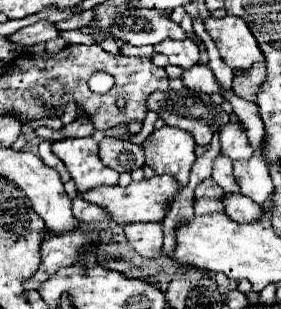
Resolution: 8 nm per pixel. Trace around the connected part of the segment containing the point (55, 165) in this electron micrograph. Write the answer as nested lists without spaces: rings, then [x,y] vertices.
[[[42,141],[40,143],[40,159],[48,165],[48,167],[52,167],[52,169],[56,169],[58,173],[60,173],[60,179],[62,179],[62,183],[66,183],[66,181],[70,181],[70,173],[66,171],[66,167],[64,167],[64,163],[50,151],[50,141]]]

